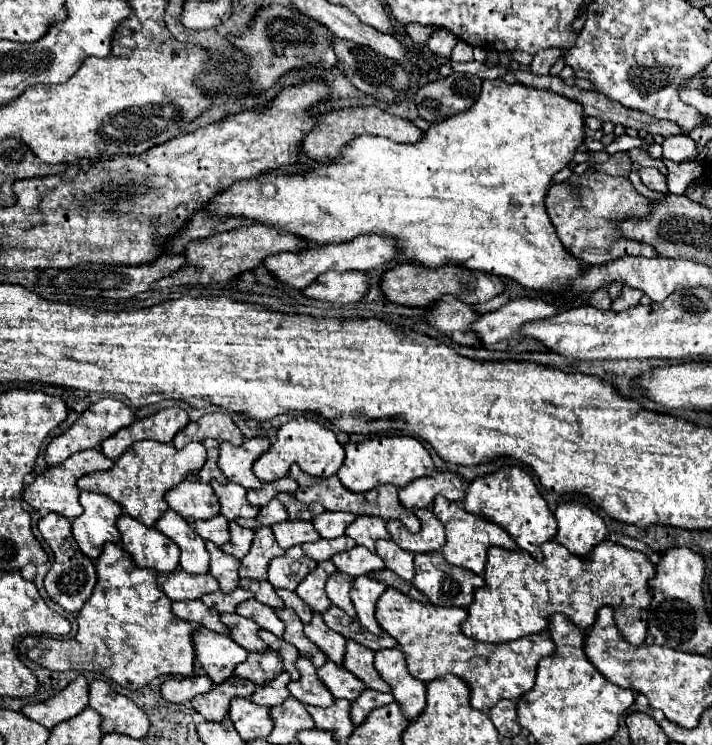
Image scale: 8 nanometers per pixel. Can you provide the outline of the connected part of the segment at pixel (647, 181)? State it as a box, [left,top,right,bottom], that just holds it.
[640,167,668,193]

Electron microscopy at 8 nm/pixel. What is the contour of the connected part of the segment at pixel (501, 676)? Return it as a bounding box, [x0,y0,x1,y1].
[376,587,554,711]

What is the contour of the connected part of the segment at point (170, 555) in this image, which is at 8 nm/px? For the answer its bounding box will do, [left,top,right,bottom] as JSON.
[116,515,178,573]

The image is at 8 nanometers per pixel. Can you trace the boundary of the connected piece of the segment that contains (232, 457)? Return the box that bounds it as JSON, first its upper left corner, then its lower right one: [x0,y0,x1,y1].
[218,437,270,489]

